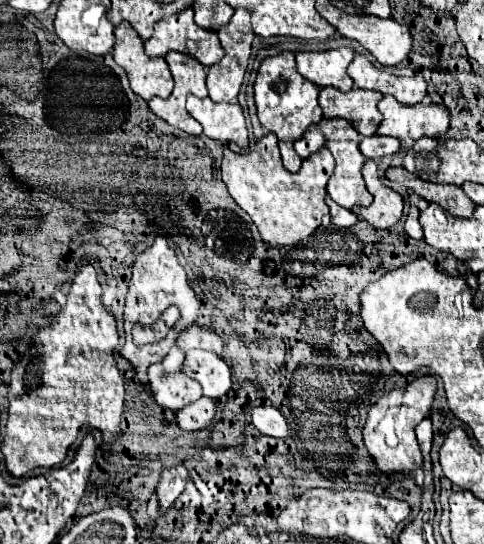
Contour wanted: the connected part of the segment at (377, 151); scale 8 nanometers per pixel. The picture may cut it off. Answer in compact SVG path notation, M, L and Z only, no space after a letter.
M362 137L360 141L360 151L366 159L378 159L378 157L386 157L386 155L394 155L400 151L400 141L394 141L390 137Z

